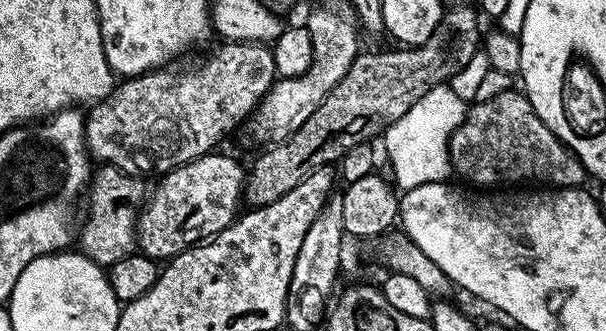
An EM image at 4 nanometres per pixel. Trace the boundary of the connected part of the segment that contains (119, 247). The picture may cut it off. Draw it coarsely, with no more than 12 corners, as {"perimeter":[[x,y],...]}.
{"perimeter":[[136,175],[91,176],[79,248],[108,266],[131,255],[142,203]]}

